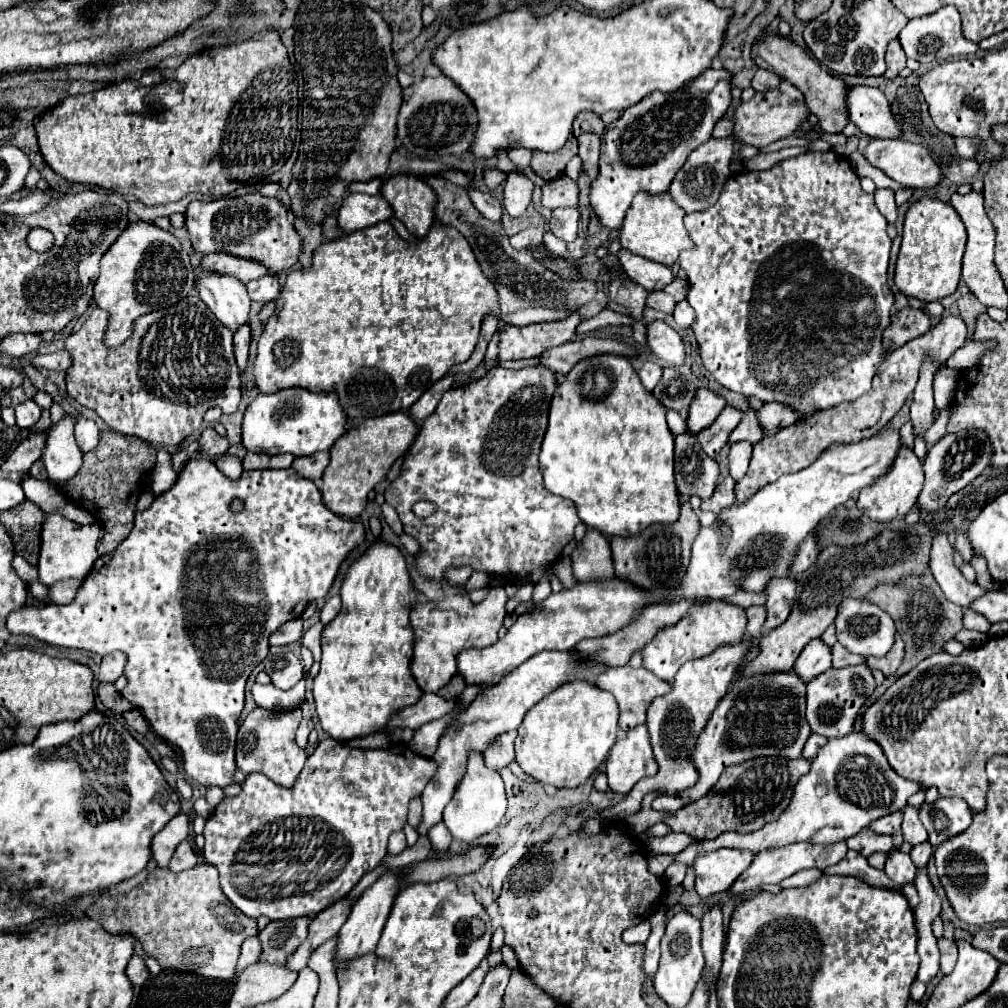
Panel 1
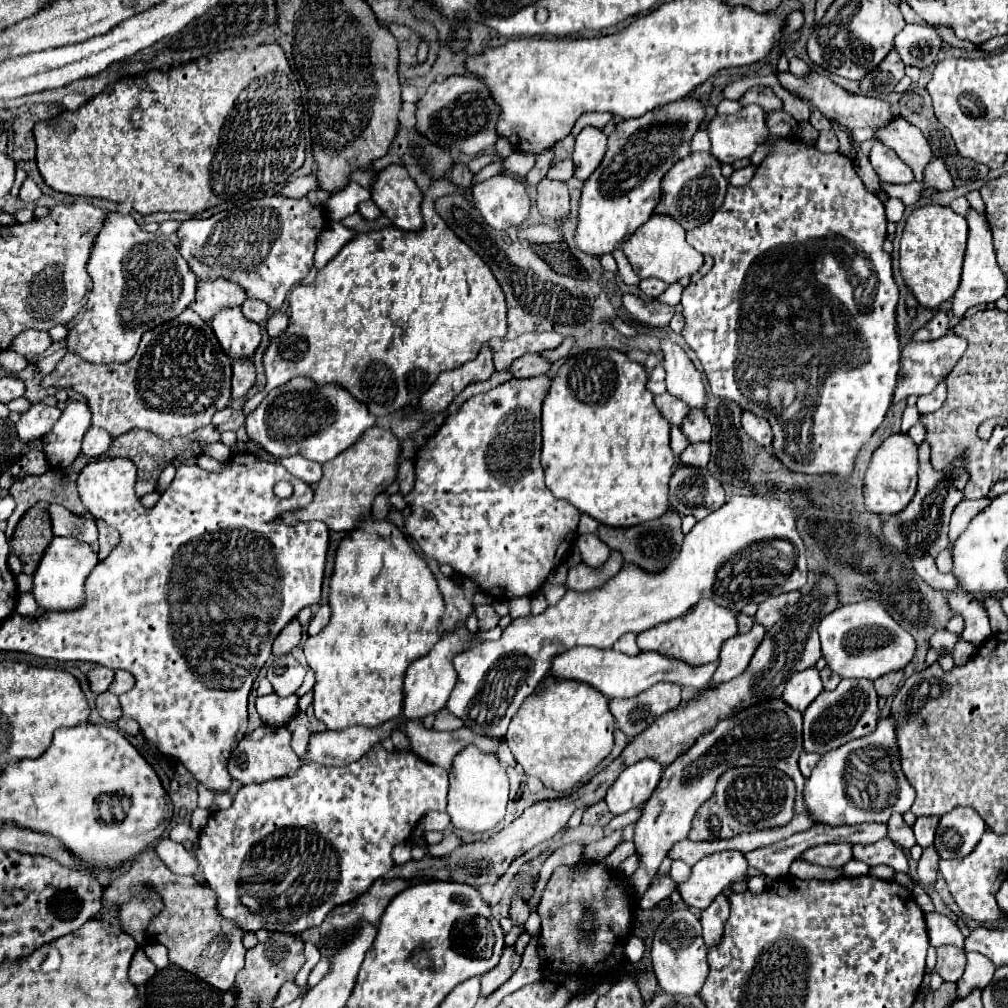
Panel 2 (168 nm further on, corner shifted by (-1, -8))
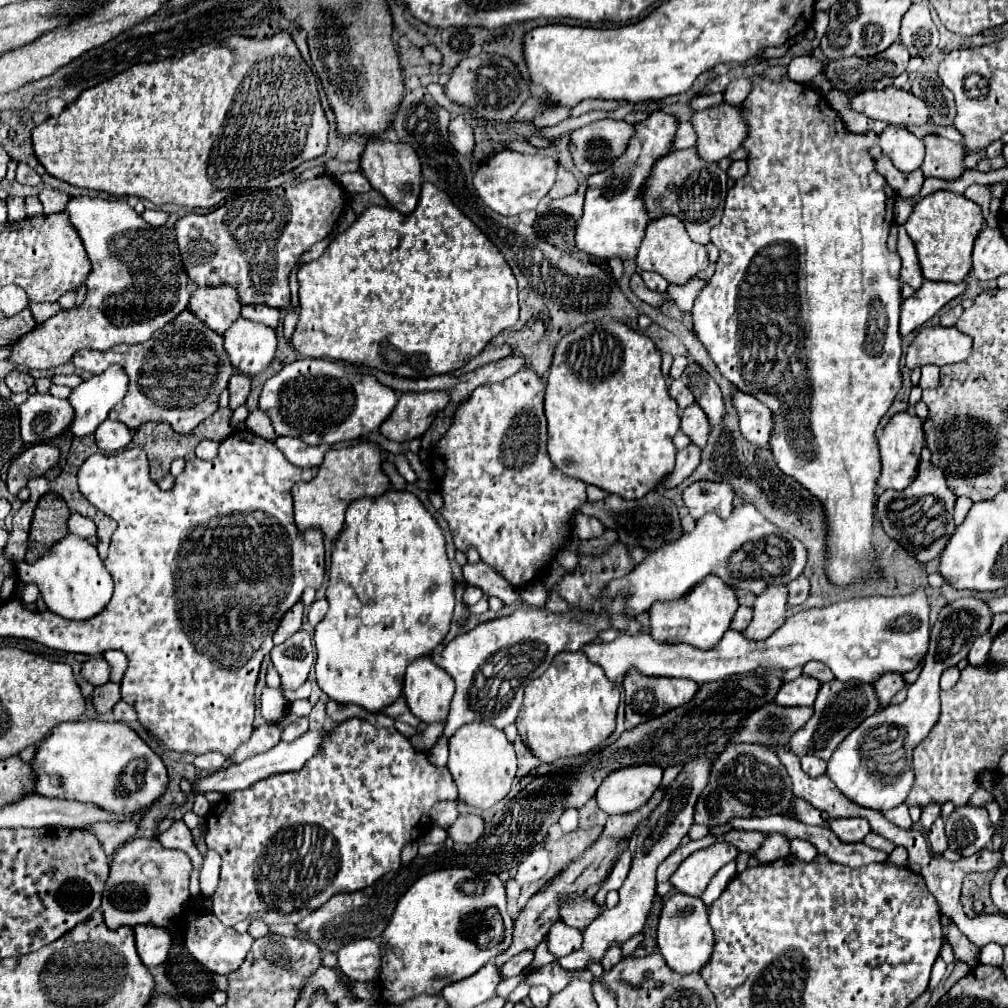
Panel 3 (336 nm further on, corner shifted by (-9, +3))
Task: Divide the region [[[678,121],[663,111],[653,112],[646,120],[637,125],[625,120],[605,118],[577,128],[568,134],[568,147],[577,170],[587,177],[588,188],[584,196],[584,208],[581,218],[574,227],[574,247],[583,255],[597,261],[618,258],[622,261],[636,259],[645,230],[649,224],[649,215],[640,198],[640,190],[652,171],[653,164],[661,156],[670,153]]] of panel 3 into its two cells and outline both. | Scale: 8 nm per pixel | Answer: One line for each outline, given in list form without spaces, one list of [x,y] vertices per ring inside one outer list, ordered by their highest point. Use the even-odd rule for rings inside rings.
[[[663,111],[653,112],[636,125],[636,133],[623,156],[612,161],[610,167],[587,178],[588,188],[584,196],[581,218],[574,227],[574,247],[583,255],[597,261],[618,258],[622,261],[636,259],[649,215],[640,198],[640,190],[652,171],[653,164],[661,156],[670,153],[678,121]]]
[[[611,118],[597,120],[587,124],[587,126],[577,128],[568,134],[568,147],[573,159],[572,163],[587,178],[596,172],[606,170],[612,161],[623,156],[634,133],[636,133],[636,125],[629,124],[625,120]]]

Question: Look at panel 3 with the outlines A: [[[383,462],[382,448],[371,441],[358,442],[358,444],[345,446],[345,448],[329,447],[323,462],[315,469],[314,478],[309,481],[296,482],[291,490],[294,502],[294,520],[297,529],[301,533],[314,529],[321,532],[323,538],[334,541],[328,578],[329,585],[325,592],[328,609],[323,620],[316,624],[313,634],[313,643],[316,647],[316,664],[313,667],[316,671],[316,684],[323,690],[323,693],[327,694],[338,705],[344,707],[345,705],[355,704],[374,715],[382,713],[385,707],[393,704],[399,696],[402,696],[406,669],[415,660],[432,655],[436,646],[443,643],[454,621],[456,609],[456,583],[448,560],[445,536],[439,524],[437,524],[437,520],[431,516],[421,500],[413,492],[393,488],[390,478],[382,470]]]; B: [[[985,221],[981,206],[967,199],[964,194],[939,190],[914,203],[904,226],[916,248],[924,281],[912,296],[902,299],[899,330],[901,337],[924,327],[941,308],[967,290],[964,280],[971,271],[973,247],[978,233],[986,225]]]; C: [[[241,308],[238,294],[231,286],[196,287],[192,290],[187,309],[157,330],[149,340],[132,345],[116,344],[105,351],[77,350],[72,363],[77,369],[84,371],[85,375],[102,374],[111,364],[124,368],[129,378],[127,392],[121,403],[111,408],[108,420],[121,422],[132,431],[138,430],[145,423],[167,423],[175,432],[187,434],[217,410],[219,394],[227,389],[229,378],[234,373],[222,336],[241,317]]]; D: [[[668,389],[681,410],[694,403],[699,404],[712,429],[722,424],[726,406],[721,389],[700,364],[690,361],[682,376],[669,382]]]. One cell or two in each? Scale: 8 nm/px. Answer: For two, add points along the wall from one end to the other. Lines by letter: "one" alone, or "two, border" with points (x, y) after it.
A: two, border (392, 487), (379, 495), (363, 496), (355, 499), (346, 508), (341, 530), (334, 540)
B: two, border (924, 279), (954, 283), (963, 282)
C: two, border (187, 309), (204, 323), (221, 336)
D: two, border (680, 377), (692, 393), (695, 402)

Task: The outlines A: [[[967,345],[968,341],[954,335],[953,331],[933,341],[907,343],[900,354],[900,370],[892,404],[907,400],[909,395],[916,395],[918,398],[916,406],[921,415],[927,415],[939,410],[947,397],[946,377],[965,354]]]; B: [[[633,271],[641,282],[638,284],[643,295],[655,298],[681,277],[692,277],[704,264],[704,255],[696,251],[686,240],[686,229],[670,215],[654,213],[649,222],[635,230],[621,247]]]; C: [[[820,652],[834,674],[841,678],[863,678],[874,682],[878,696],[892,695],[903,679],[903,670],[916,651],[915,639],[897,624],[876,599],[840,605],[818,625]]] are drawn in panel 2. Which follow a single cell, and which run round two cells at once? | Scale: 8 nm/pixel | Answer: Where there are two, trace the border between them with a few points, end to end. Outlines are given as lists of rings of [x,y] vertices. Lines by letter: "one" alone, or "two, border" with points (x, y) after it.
A: two, border (945, 380), (942, 379), (927, 394), (917, 397)
B: two, border (641, 279), (654, 276), (670, 283)
C: two, border (902, 670), (890, 670), (873, 681)

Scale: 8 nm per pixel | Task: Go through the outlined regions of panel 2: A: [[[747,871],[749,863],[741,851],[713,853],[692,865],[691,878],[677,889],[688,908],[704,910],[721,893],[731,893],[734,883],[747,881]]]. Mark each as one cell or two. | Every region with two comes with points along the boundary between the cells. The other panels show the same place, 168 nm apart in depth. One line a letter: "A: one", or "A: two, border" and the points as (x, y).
A: one

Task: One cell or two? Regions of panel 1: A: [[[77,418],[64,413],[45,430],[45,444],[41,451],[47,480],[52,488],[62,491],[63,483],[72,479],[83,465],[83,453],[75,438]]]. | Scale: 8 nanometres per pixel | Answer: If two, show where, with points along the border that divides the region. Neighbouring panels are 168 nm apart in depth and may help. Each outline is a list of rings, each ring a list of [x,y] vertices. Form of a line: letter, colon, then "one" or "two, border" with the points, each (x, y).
A: one

